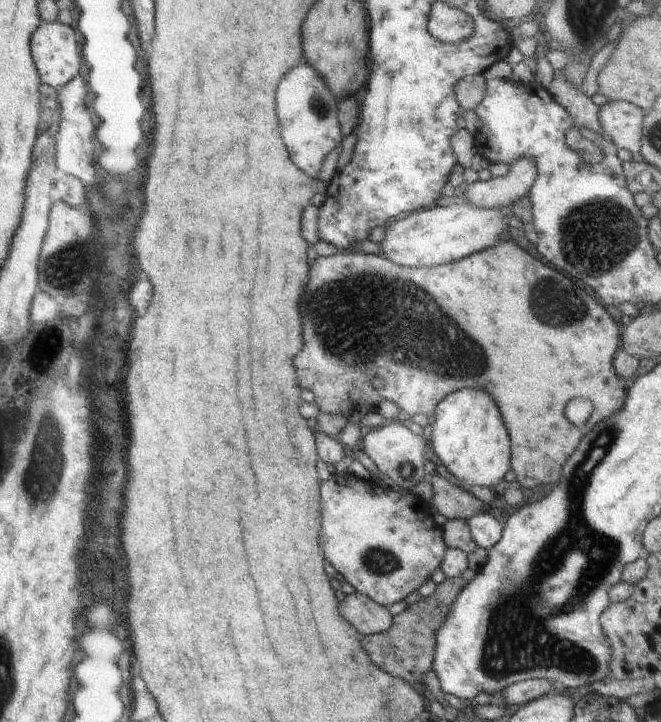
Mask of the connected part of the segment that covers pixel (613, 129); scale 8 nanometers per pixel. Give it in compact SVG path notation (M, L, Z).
M608 101L599 107L603 132L617 148L630 152L641 150L641 134L645 111L626 101Z

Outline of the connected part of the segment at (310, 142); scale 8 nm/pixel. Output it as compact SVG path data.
M298 64L278 84L276 114L280 120L280 134L292 162L308 176L318 177L325 156L343 139L337 119L337 104L325 80L308 64Z

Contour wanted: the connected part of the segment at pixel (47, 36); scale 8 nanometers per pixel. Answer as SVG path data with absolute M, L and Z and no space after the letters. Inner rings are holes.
M40 21L37 29L30 39L31 57L36 65L39 79L55 89L70 82L80 72L80 50L76 34L71 26L66 26L58 21Z

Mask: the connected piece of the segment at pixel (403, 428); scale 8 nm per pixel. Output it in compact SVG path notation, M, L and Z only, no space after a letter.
M402 418L394 421L386 421L376 429L365 430L362 435L363 451L374 461L380 474L389 475L393 484L400 488L412 488L426 478L424 471L424 449L428 447L424 437L413 433L409 424Z

